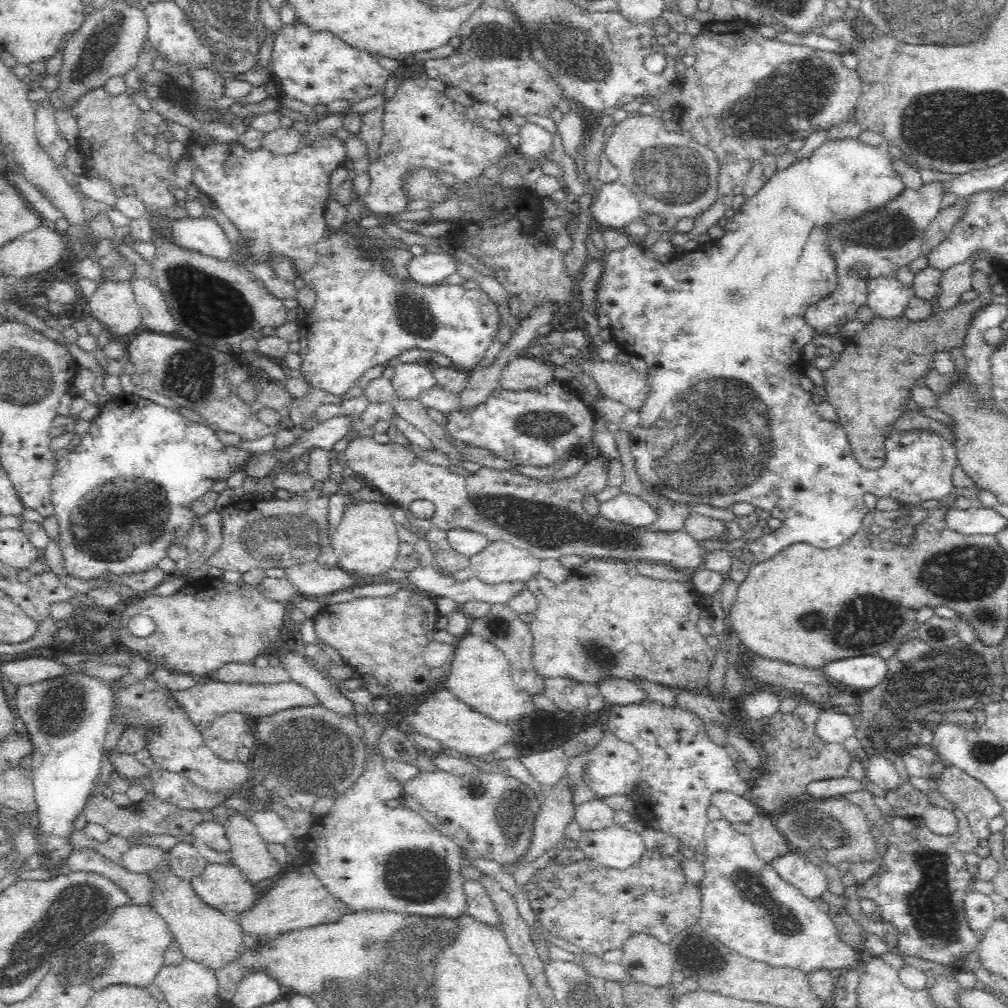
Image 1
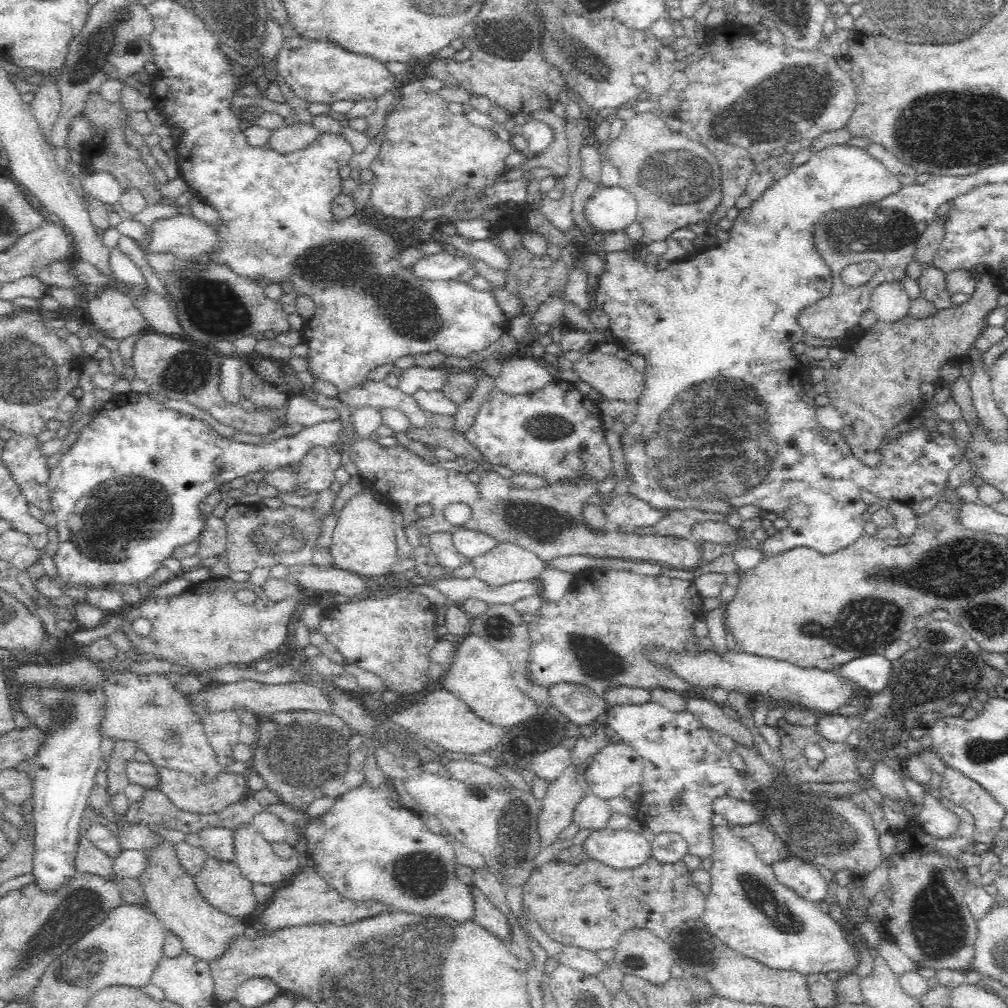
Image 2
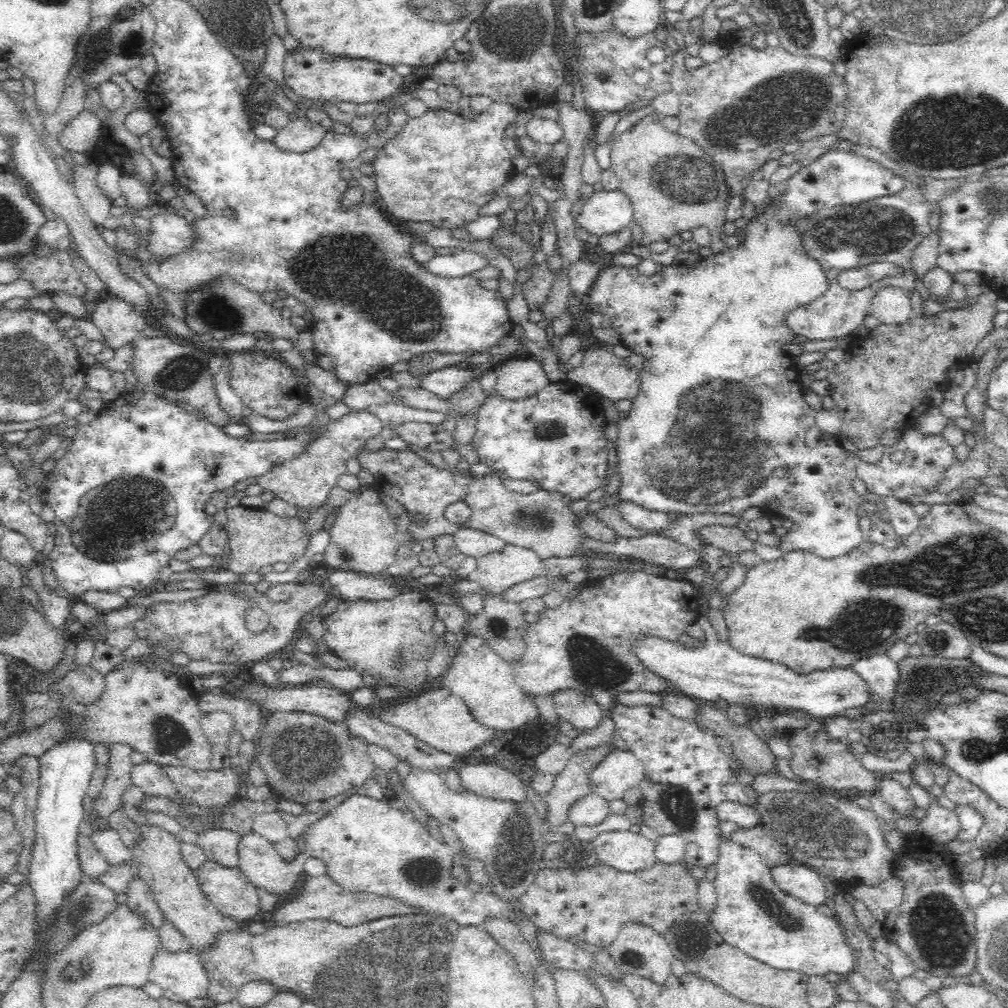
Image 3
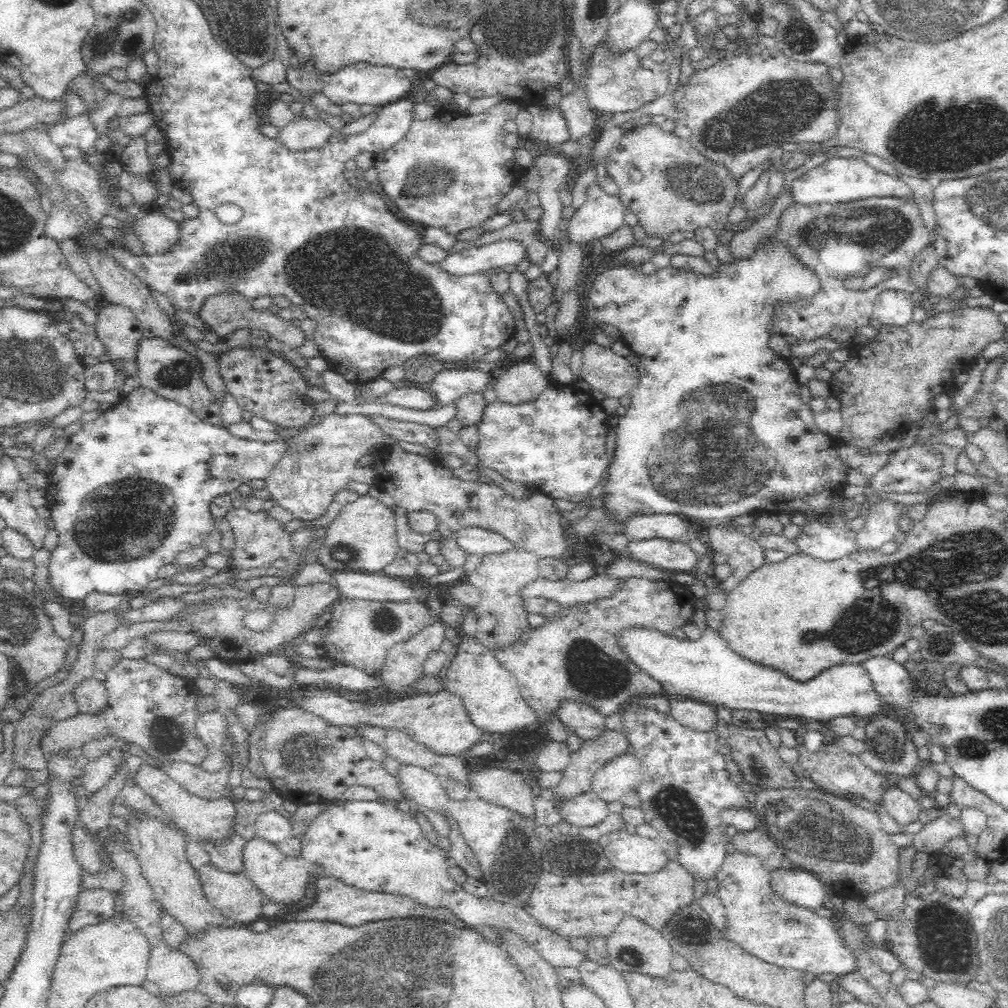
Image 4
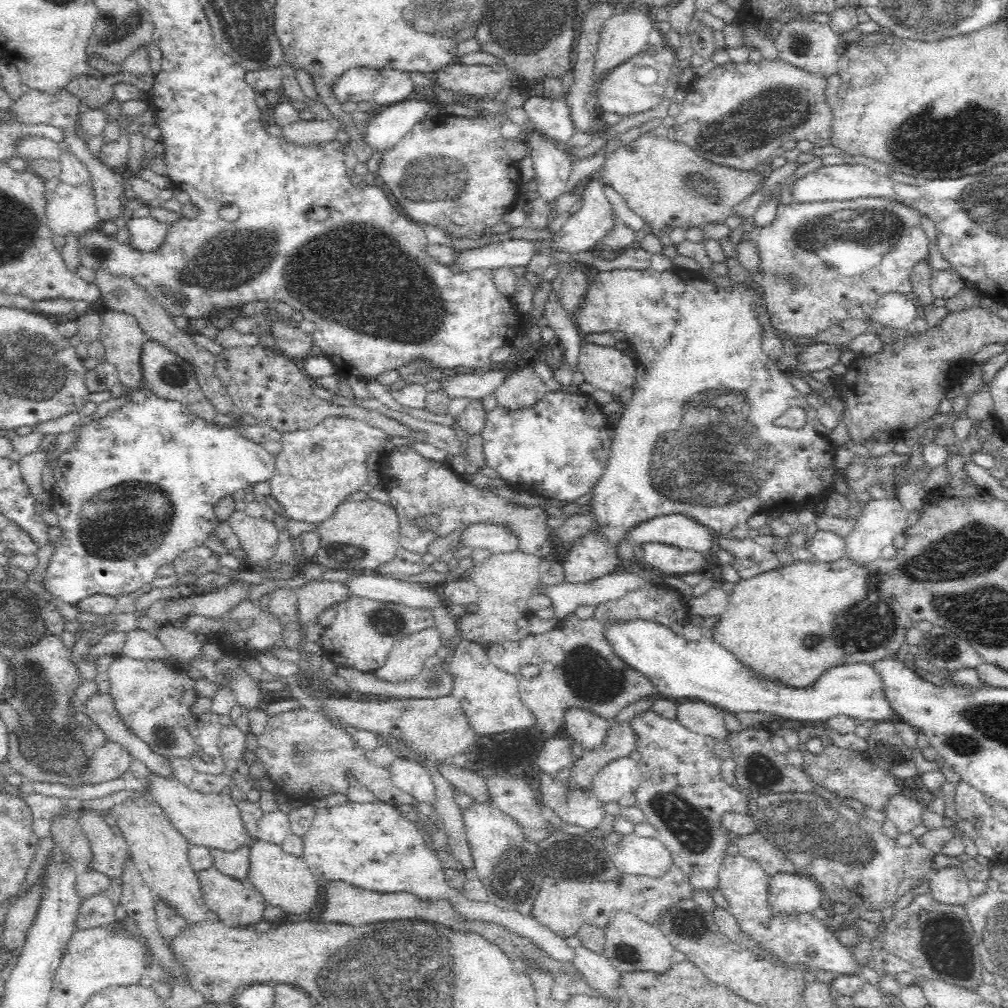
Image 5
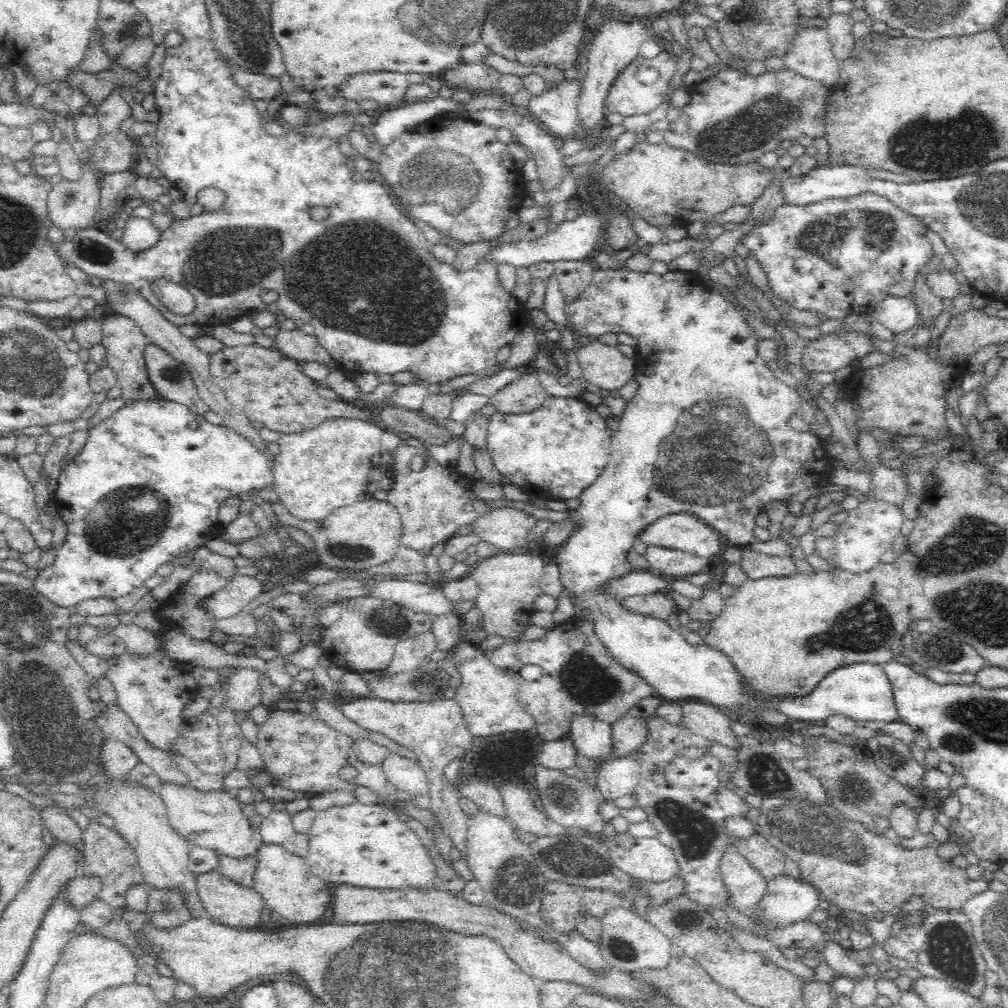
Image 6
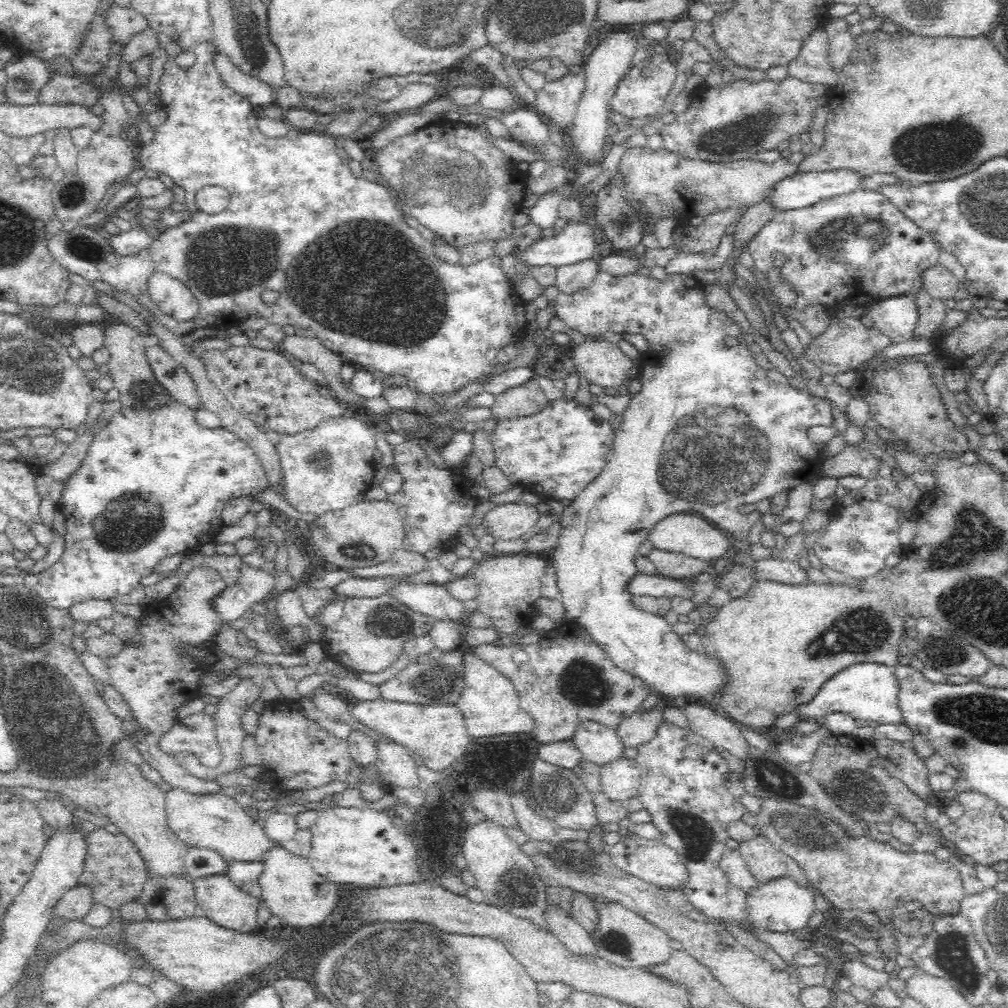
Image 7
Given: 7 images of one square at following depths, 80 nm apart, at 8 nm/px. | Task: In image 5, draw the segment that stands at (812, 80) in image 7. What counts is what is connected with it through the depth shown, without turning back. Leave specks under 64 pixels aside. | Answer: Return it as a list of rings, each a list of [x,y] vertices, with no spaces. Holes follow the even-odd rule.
[[[793,19],[785,23],[781,36],[776,40],[776,48],[779,51],[779,59],[784,63],[826,81],[827,78],[839,72],[839,59],[841,57],[836,53],[838,40],[840,40],[839,36],[830,29],[829,24]]]

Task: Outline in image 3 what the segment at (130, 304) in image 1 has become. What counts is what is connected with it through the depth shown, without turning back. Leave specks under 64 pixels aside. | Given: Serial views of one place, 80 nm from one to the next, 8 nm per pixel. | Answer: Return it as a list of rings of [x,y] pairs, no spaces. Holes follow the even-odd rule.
[[[113,296],[92,306],[90,322],[94,323],[104,336],[104,342],[112,350],[135,344],[140,332],[147,328],[146,321],[127,302]]]

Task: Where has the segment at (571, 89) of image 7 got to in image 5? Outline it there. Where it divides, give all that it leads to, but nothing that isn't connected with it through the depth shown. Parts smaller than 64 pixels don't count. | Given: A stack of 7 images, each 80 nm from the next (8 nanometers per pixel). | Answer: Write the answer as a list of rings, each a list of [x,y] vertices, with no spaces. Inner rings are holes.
[[[568,92],[560,96],[529,97],[523,105],[536,131],[558,142],[566,142],[576,132],[567,96]]]

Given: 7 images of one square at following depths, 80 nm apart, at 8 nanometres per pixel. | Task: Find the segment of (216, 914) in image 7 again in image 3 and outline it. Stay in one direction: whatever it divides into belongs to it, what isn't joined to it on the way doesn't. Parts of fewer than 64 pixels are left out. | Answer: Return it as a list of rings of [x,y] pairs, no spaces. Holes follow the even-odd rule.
[[[206,860],[195,870],[206,898],[227,917],[238,922],[252,920],[260,912],[258,889],[238,868],[224,868]]]

